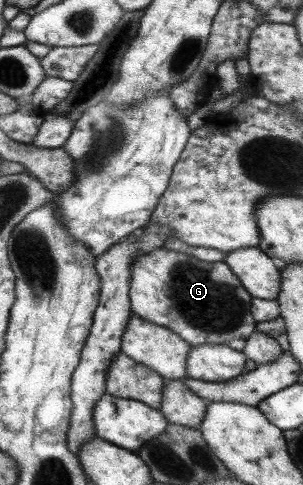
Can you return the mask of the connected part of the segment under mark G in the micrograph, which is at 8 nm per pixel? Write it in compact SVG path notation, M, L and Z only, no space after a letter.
M156 248L152 252L141 252L130 270L131 314L176 333L191 348L220 344L243 351L256 324L250 314L252 296L224 261L206 263L183 252Z

